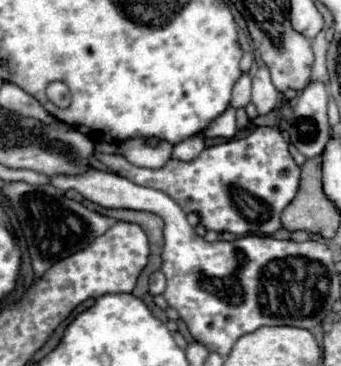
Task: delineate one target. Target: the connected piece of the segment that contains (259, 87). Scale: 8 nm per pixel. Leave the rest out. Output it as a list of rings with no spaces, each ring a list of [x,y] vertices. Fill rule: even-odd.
[[[259,67],[253,77],[253,95],[251,95],[251,103],[257,107],[257,113],[259,115],[271,113],[281,105],[281,99],[283,95],[271,83],[267,67]]]

